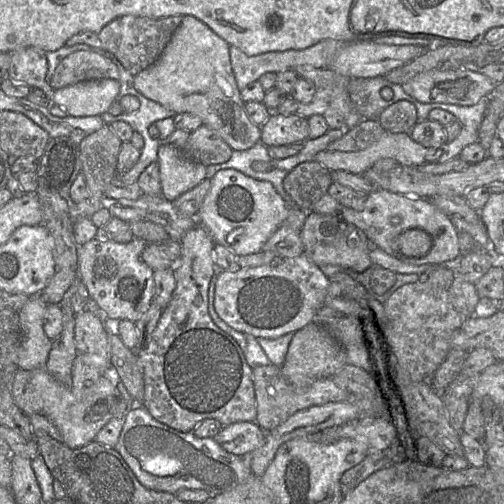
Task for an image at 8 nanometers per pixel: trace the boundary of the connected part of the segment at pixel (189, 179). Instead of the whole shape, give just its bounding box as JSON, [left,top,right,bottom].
[157,143,206,202]

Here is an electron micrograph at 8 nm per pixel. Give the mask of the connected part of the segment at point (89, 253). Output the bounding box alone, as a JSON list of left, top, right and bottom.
[78,238,154,321]

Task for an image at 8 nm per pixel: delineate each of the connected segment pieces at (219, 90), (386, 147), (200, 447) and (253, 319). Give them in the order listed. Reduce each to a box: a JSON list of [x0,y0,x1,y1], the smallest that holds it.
[[134,16,261,151],[315,111,479,175],[115,405,252,495],[213,254,328,339]]

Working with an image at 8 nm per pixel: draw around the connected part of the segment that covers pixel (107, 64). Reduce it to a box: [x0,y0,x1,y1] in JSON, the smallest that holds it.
[50,50,120,90]

